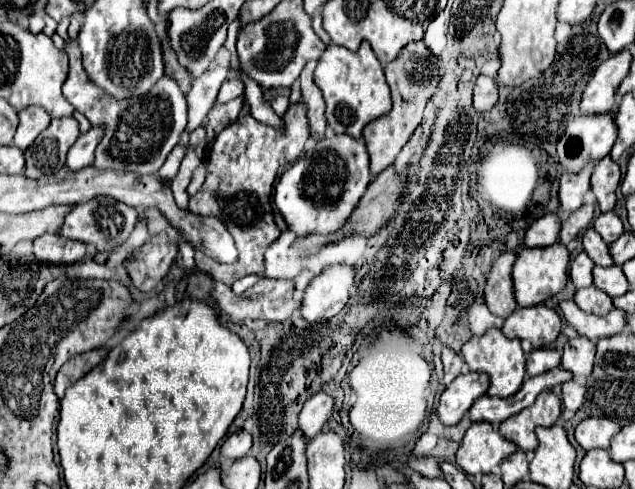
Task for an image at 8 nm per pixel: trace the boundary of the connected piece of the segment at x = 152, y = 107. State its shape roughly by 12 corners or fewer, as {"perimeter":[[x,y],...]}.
{"perimeter":[[67,43],[63,97],[105,133],[97,169],[157,173],[187,125],[185,93],[159,79],[115,99]]}

